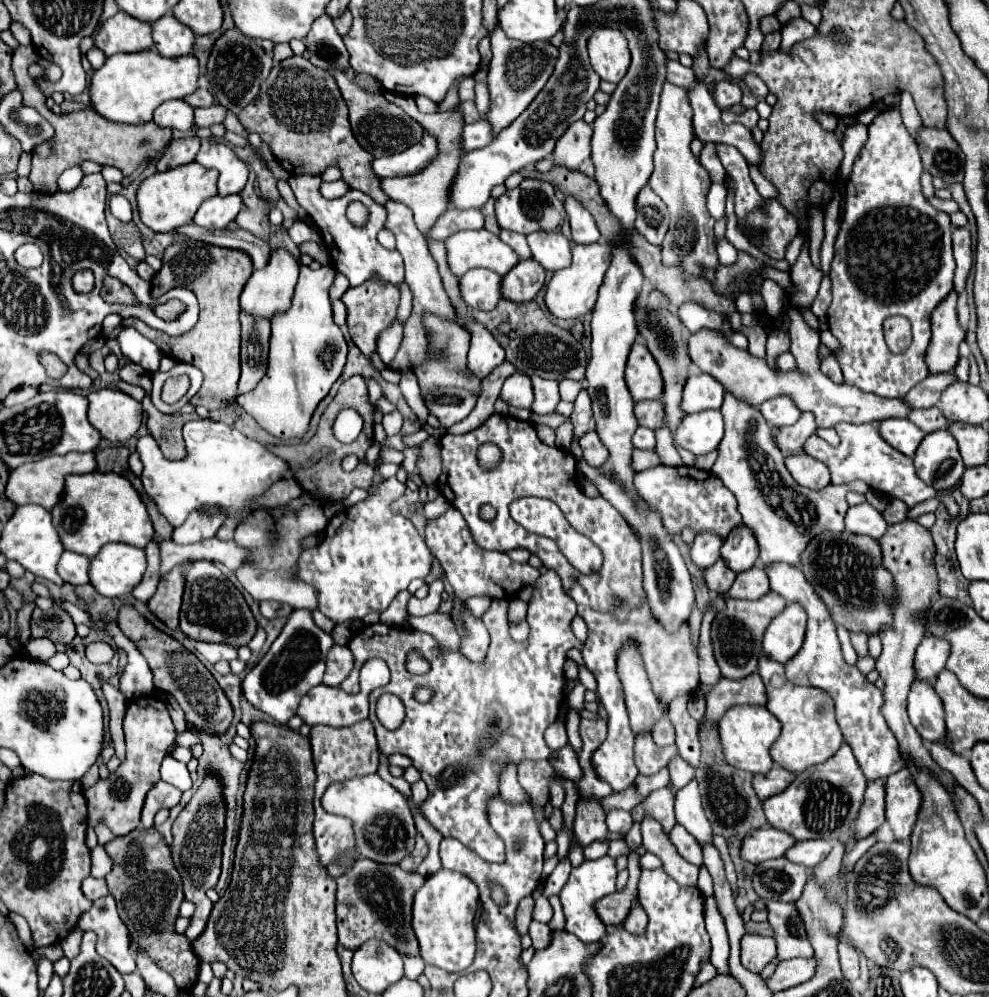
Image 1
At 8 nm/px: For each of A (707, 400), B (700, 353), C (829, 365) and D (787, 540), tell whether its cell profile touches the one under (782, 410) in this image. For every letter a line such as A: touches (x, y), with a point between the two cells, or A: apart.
A: apart
B: touches (784, 396)
C: apart
D: touches (765, 419)

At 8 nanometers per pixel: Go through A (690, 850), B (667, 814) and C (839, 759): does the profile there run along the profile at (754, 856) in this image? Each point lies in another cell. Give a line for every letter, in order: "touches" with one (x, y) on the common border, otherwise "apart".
A: apart
B: apart
C: touches (783, 831)

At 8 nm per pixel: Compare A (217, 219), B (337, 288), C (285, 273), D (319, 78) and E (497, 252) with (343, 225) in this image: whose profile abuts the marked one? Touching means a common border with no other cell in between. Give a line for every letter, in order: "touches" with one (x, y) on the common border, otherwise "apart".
A: apart
B: touches (345, 277)
C: apart
D: touches (367, 195)
E: apart

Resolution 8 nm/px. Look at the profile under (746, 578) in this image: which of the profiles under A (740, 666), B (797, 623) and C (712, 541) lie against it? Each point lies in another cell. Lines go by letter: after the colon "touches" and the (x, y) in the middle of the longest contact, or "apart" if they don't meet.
A: touches (748, 599)
B: apart
C: apart

